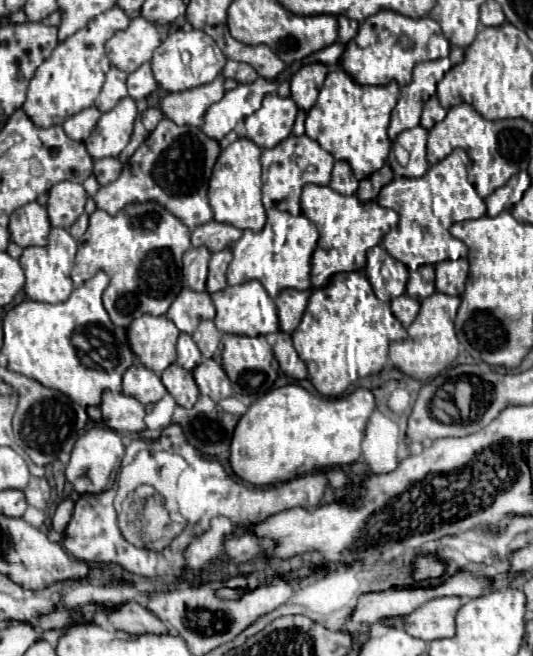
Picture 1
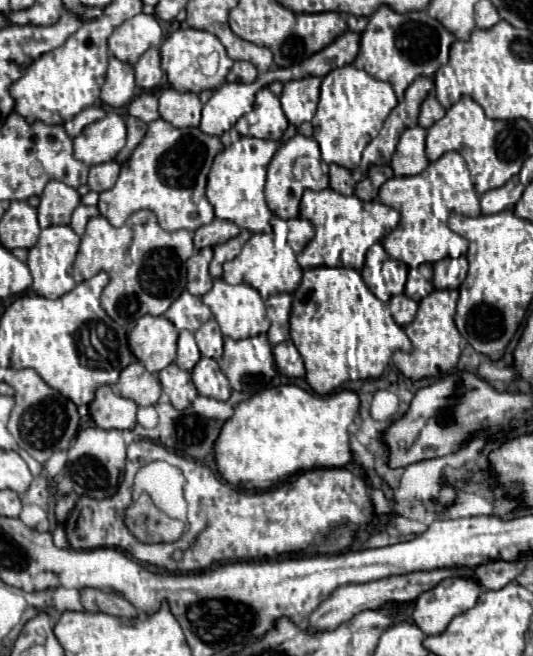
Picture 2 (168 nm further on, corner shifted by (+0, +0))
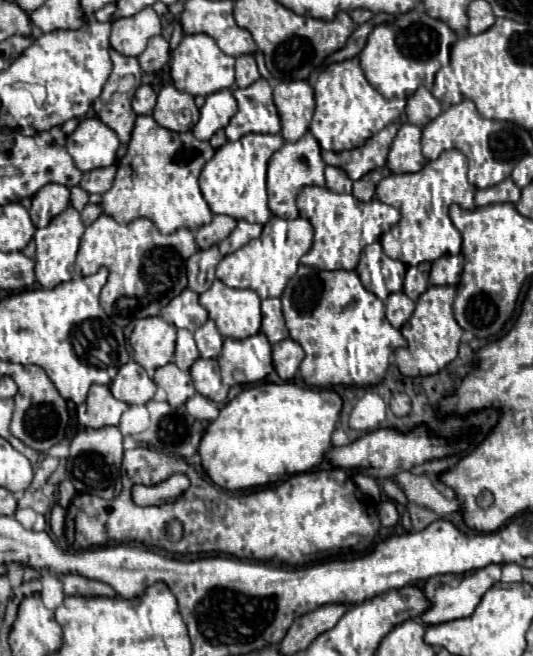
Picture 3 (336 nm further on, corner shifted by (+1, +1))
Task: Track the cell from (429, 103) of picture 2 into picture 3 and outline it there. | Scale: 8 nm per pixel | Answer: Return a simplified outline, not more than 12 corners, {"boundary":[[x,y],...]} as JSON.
{"boundary":[[418,88],[406,104],[410,124],[426,126],[442,112],[430,90]]}

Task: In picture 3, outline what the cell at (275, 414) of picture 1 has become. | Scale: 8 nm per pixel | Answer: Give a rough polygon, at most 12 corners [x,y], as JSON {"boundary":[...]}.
{"boundary":[[242,390],[208,426],[202,466],[226,490],[324,462],[334,390]]}

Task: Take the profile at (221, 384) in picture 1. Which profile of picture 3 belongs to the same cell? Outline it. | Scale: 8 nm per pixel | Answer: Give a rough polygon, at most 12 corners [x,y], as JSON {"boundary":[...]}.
{"boundary":[[198,358],[192,380],[198,394],[224,402],[228,386],[220,380],[218,362]]}

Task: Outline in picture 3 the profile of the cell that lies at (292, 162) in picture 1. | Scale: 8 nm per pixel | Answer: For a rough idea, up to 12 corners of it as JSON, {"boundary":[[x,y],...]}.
{"boundary":[[306,132],[268,162],[268,206],[298,218],[304,186],[324,186],[324,160]]}

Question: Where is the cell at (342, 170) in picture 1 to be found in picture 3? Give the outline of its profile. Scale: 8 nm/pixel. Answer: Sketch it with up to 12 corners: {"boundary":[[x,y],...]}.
{"boundary":[[326,166],[326,188],[352,192],[352,180],[342,168]]}

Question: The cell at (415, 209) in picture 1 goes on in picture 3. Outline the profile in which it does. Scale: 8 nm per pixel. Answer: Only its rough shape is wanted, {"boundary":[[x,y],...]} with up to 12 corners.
{"boundary":[[460,150],[390,174],[376,198],[400,210],[384,252],[418,266],[461,253],[448,206],[472,210]]}

